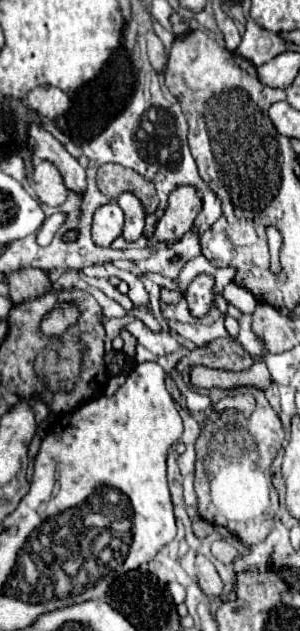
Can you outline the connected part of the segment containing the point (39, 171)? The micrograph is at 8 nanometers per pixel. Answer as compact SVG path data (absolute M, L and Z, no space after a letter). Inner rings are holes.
M43 160L35 166L35 172L33 172L33 180L35 180L35 192L39 196L39 200L47 206L59 206L67 200L67 186L63 182L63 176L59 174L59 170Z

